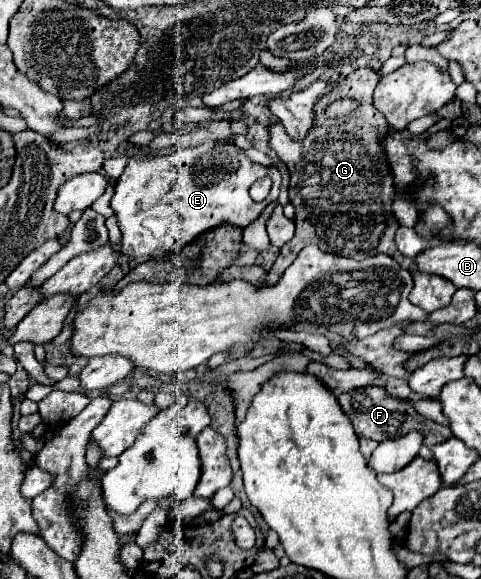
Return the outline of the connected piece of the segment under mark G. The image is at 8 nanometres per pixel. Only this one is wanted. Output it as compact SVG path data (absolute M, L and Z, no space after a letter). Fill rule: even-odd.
M358 69L346 77L338 89L316 103L316 123L302 143L296 143L280 123L270 127L270 147L290 169L290 203L296 209L296 233L280 249L266 285L276 285L280 281L282 273L304 245L318 245L322 251L344 257L356 257L356 253L398 255L394 243L398 221L392 213L392 173L380 145L382 135L390 129L384 115L380 115L372 105L376 83L378 75L372 69ZM338 99L354 99L360 107L344 117L328 119L324 109L330 101Z

